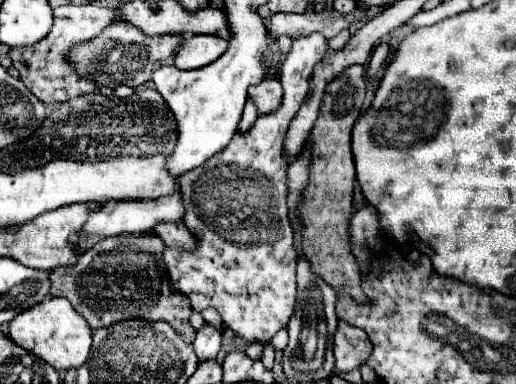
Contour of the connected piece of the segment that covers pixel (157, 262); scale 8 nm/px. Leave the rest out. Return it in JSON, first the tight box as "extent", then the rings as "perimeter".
{"extent":[52,238,196,342],"perimeter":[[[104,238],[96,246],[84,250],[78,264],[52,270],[52,296],[70,300],[76,312],[86,318],[90,328],[104,328],[110,326],[110,322],[132,318],[144,318],[148,322],[166,320],[184,338],[184,342],[192,342],[196,338],[196,332],[190,326],[192,308],[184,294],[172,290],[172,280],[168,278],[168,268],[162,260],[162,240],[160,246],[148,244],[148,248],[142,248],[144,244],[138,246],[132,238]]]}

